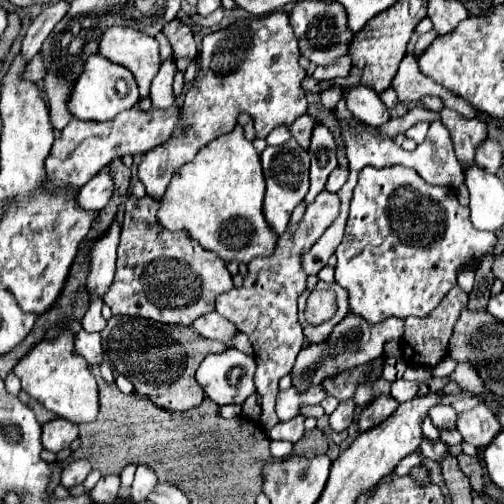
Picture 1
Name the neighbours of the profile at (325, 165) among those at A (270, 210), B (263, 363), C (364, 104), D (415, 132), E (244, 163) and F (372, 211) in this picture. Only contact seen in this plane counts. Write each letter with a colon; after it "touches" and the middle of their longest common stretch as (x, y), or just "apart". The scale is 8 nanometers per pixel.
A: touches (309, 173)
B: touches (315, 197)
C: apart
D: apart
E: apart
F: apart

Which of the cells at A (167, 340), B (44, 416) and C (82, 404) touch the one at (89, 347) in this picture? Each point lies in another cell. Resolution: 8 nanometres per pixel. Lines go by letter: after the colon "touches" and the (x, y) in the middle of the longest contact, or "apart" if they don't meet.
A: touches (101, 346)
B: apart
C: touches (78, 353)

